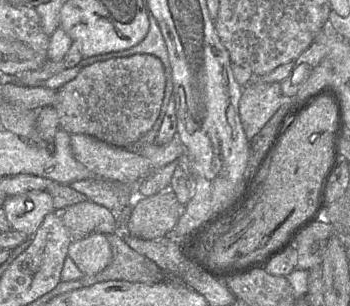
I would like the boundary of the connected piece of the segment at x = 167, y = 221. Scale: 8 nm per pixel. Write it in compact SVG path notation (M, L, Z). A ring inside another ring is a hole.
M170 189L148 197L139 196L132 207L128 231L148 240L169 236L184 212L183 205Z

